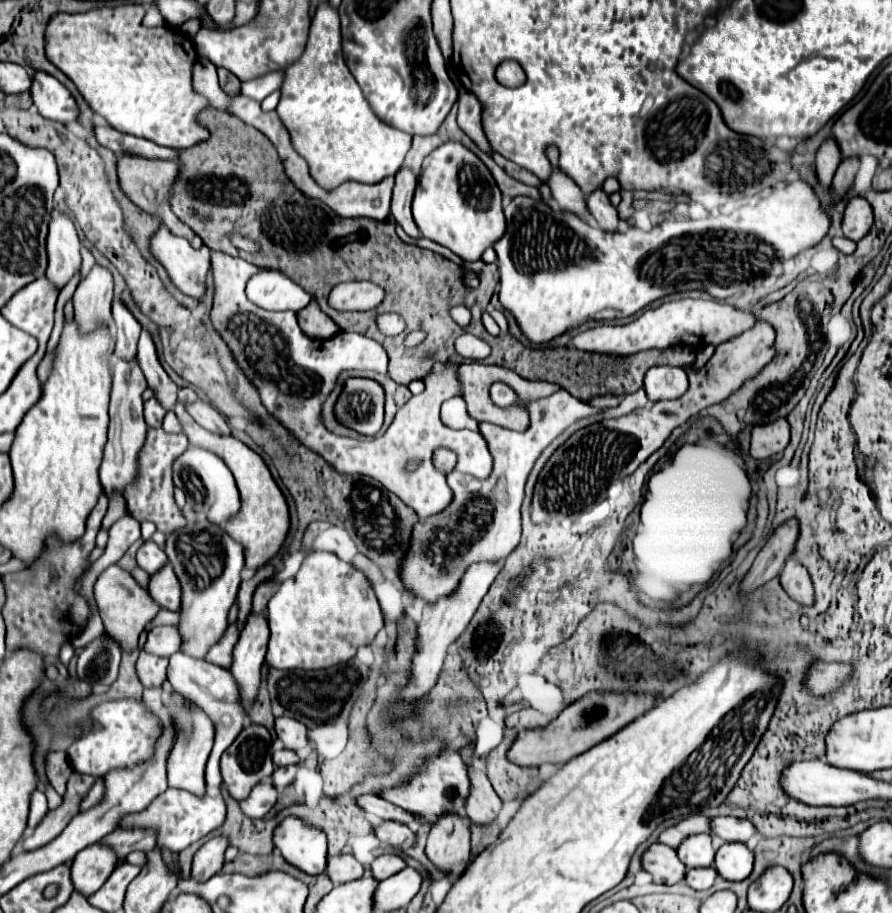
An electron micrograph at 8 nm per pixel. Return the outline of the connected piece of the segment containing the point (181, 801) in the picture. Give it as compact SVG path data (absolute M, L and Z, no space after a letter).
M167 788L143 812L127 814L127 818L121 818L119 828L123 828L123 830L131 830L131 828L149 830L151 828L157 834L157 846L181 852L187 846L191 846L193 842L207 836L209 832L223 826L225 818L227 818L227 804L225 804L221 794L215 796L215 798L207 796L207 794L205 796L193 796L193 794L187 794L185 790Z

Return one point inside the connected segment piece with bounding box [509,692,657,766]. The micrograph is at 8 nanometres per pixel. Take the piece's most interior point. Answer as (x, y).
(589, 720)

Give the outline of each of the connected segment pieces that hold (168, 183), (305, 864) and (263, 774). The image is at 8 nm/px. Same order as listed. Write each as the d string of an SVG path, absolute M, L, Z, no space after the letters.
M119 156L119 162L117 162L117 172L119 172L119 182L121 182L121 188L125 190L125 194L129 196L129 200L139 206L141 210L147 210L147 214L155 216L161 220L161 224L165 224L169 228L171 234L175 236L183 236L191 242L193 248L201 248L203 242L201 238L189 228L185 226L171 210L171 190L177 182L177 174L179 174L179 168L177 162L163 162L163 160L145 160L145 158L137 158L137 156Z
M285 818L273 836L275 848L299 870L317 876L327 866L327 840L319 828L303 824L299 818Z
M249 724L247 728L243 728L241 734L235 738L235 742L223 752L221 774L223 774L223 782L229 790L229 794L235 800L243 800L255 784L259 784L263 778L269 778L273 774L275 766L273 766L271 754L273 754L271 752L271 734L261 724Z

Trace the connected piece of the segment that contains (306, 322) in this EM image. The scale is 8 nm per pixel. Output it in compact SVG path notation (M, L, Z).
M311 300L305 310L299 310L297 318L299 318L301 330L309 338L333 338L333 334L339 332L337 324L325 312L319 310L315 300Z

